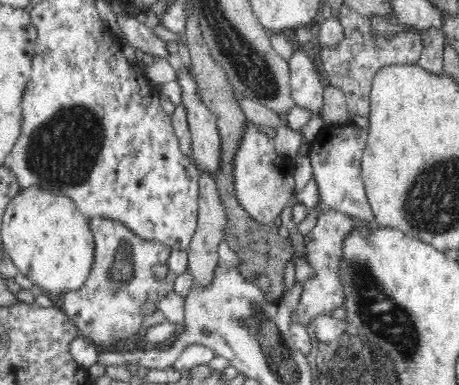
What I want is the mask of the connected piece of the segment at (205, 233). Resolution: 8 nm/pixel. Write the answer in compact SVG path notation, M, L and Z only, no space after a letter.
M201 176L200 180L200 218L198 220L198 228L188 242L187 255L189 258L187 270L193 276L194 290L206 290L210 286L214 286L214 279L218 266L221 265L220 256L218 255L218 244L223 240L224 226L226 223L226 214L220 196L213 178Z

